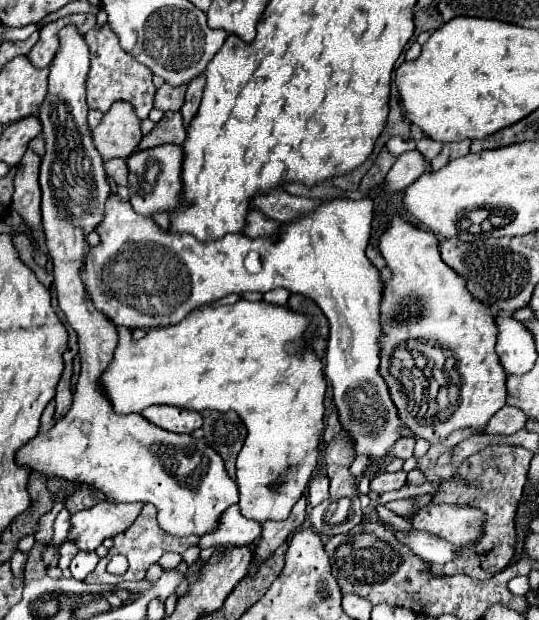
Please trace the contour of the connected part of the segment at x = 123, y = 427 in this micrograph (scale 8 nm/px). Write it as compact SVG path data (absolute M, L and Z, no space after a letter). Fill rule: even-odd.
M64 27L62 31L60 31L60 49L58 49L58 53L56 53L56 57L54 57L54 61L52 61L52 67L50 67L50 77L48 77L48 81L50 81L50 85L48 85L48 97L46 97L46 101L42 103L42 109L38 109L38 117L40 117L40 121L42 121L42 127L44 127L44 141L46 141L46 153L44 153L44 157L42 157L42 163L40 163L40 189L42 189L42 229L44 229L44 235L46 235L46 245L48 245L48 253L50 253L50 257L52 257L52 263L54 263L54 271L56 271L56 275L54 275L54 285L56 285L56 293L58 293L58 303L60 303L60 307L62 307L62 311L66 313L66 317L68 317L68 323L76 329L76 333L78 333L78 343L80 343L80 363L82 363L82 369L80 369L80 379L78 379L78 387L76 387L76 393L74 393L74 403L72 403L72 407L70 407L70 411L64 415L64 419L60 419L48 433L38 433L32 441L28 441L20 451L18 451L18 455L16 455L16 461L20 463L20 465L28 465L32 471L36 471L36 473L46 473L46 477L50 479L50 477L62 477L62 479L66 479L66 481L80 481L80 483L88 483L88 485L94 485L96 489L100 489L108 499L114 499L114 501L122 501L122 503L134 503L134 501L142 501L142 503L154 503L156 507L158 507L158 523L160 523L160 527L166 531L166 533L170 533L170 535L178 535L178 537L184 537L184 535L204 535L204 533L208 533L210 529L214 529L214 525L216 525L216 521L218 521L218 513L222 513L222 509L226 509L228 505L232 505L232 503L238 503L238 487L236 487L236 483L228 477L228 473L226 473L226 469L224 469L224 463L222 463L222 457L218 455L218 453L214 453L214 449L204 441L204 439L194 439L192 435L178 435L178 433L170 433L170 431L166 431L166 429L162 429L162 427L158 427L158 425L154 425L154 423L150 423L146 417L142 417L142 415L138 415L138 413L132 413L132 415L118 415L118 413L114 413L114 407L112 407L112 403L110 403L110 399L108 399L108 395L106 395L106 391L102 389L102 385L100 385L100 377L102 377L102 373L106 371L106 367L110 365L110 361L112 361L112 355L114 355L114 349L118 347L118 331L116 331L116 327L112 325L112 321L104 315L104 313L100 313L94 305L92 305L92 301L90 301L90 297L88 297L88 293L86 293L86 289L84 289L84 285L82 285L82 281L80 281L80 277L78 277L78 271L80 271L80 265L82 265L82 257L86 255L86 249L88 249L88 243L84 241L84 235L86 233L90 233L90 231L94 231L94 227L98 225L98 221L102 219L102 209L104 209L104 201L106 201L106 197L110 195L110 183L108 183L108 177L106 177L106 173L104 173L104 167L102 167L102 157L98 155L98 149L96 149L96 145L94 145L94 139L92 139L92 131L88 129L88 121L86 121L86 115L88 115L88 105L86 105L86 87L84 87L84 79L86 79L86 73L88 73L88 67L90 67L90 57L88 57L88 45L84 43L84 37L82 35L78 35L76 33L76 29L74 27ZM84 157L88 157L90 161L92 161L92 167L90 167L90 171L86 171L84 169L84 165L82 165L82 161L84 161ZM152 441L154 441L154 445L160 445L160 443L168 443L168 445L178 445L180 449L184 449L184 451L188 451L188 449L200 449L200 453L208 459L208 469L206 469L206 475L202 475L202 485L198 485L196 489L188 489L188 487L182 487L182 485L178 485L178 481L172 477L172 475L168 475L168 471L164 469L164 465L162 465L162 461L160 461L160 457L156 457L156 449L158 447L154 447L152 445Z

